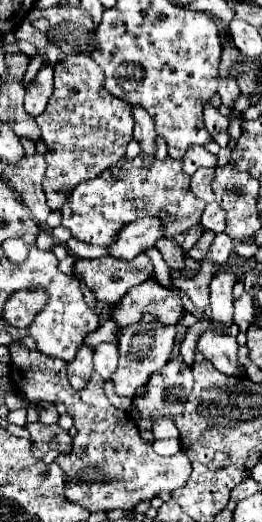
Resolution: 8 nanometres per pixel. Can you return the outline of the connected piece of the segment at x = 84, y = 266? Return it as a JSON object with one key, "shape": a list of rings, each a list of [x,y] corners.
{"shape":[[[107,255],[99,259],[77,259],[73,275],[93,291],[97,301],[111,305],[131,287],[147,281],[153,275],[153,267],[147,265],[145,255],[137,255],[133,261]]]}

